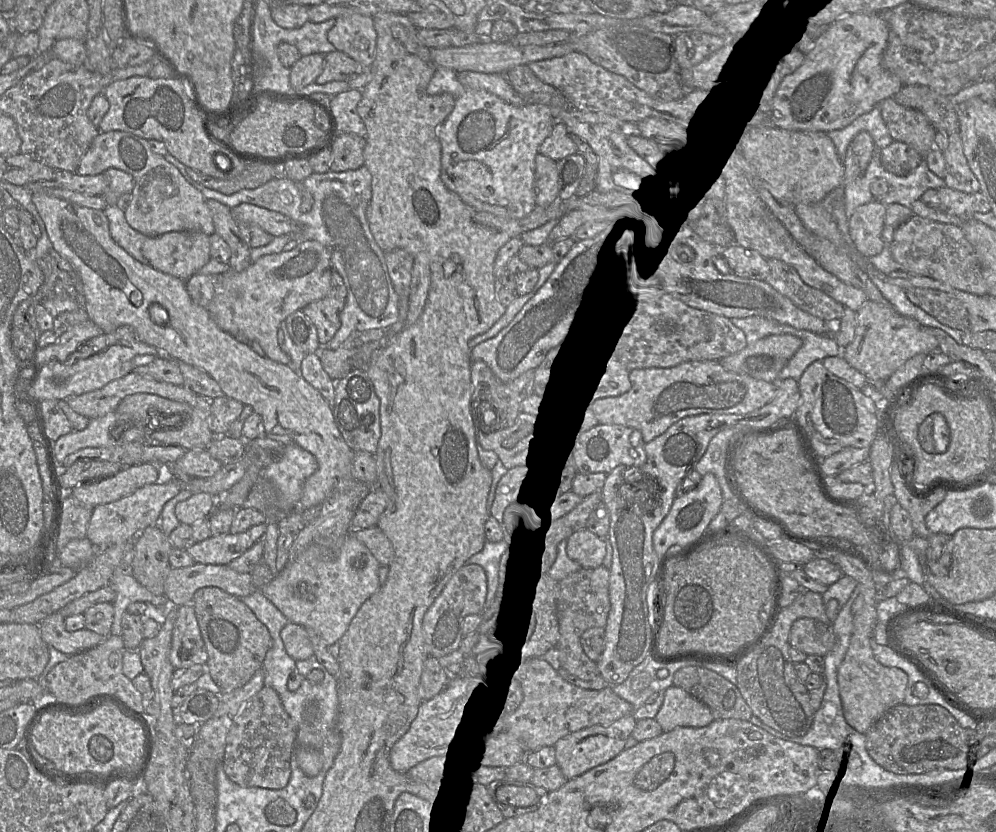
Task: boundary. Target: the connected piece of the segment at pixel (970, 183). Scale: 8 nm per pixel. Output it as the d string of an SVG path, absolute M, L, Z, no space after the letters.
M959 132L948 135L949 144L943 151L946 163L945 186L965 193L980 191L980 183L964 154Z

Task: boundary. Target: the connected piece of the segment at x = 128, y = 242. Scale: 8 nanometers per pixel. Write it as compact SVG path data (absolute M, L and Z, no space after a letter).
M117 205L107 206L103 213L109 221L109 231L114 242L137 261L149 265L141 251L147 236L129 226L124 211L119 209Z

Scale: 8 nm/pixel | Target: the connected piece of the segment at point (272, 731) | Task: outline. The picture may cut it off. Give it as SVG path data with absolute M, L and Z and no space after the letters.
M264 686L247 702L227 735L223 757L227 776L242 787L284 788L291 776L291 756L296 745L297 729L278 693Z

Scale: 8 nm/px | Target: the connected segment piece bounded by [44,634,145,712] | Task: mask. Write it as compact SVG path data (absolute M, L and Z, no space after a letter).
M109 635L102 643L88 650L70 655L67 660L58 663L44 680L47 693L58 704L76 707L97 697L113 697L136 712L144 712L142 694L135 688L132 680L123 673L124 642L121 636Z

